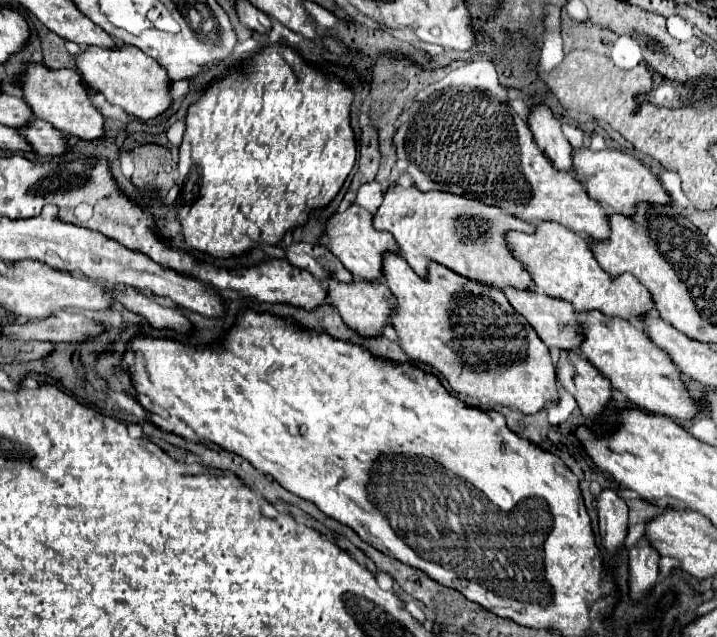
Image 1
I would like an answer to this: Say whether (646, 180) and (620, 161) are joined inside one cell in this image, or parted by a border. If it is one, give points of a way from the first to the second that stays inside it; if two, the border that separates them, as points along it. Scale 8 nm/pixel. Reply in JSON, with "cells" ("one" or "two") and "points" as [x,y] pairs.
{"cells":"one","points":[[647,176]]}

